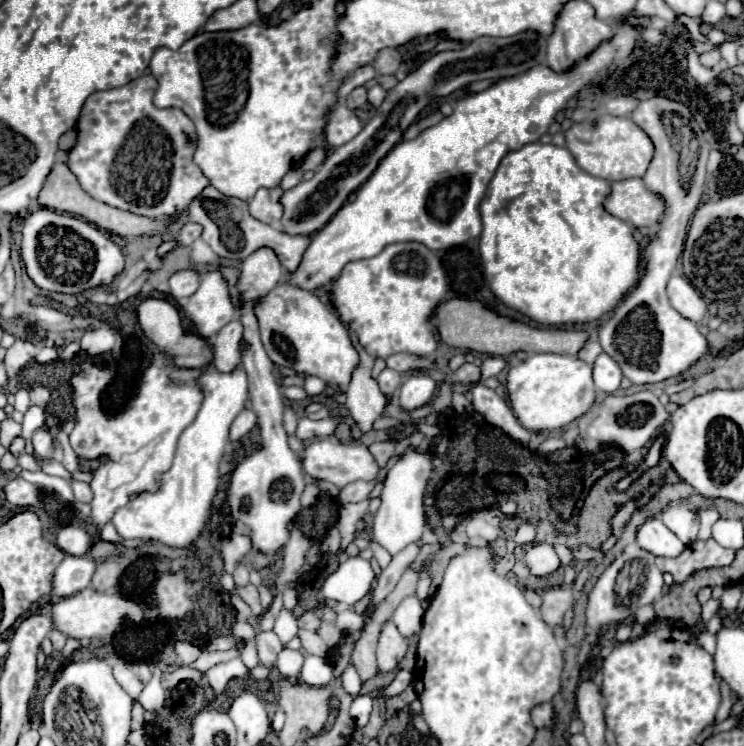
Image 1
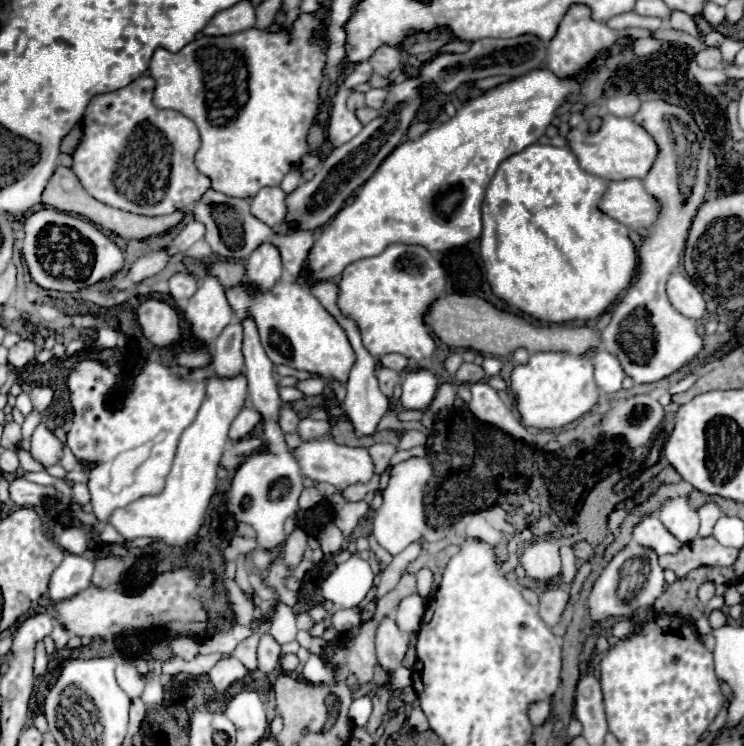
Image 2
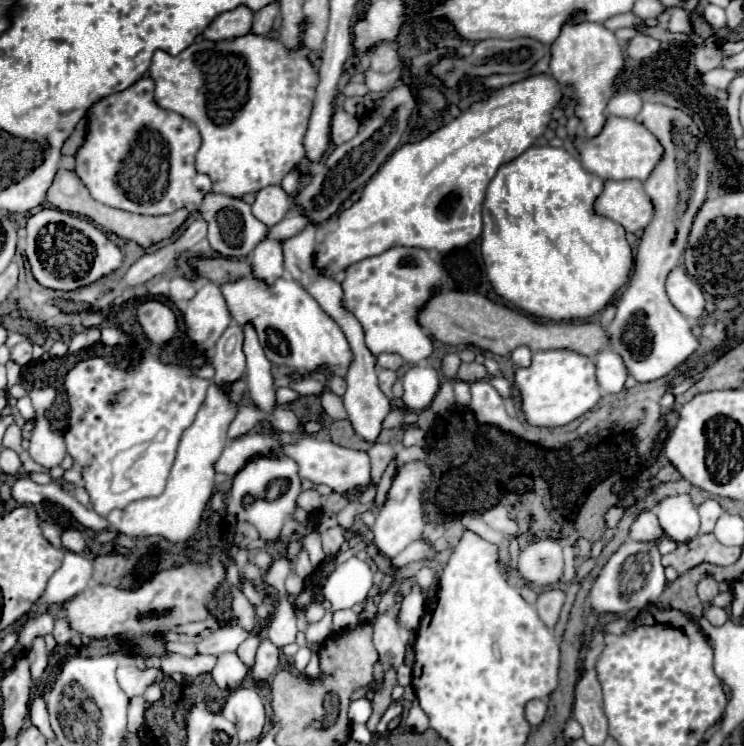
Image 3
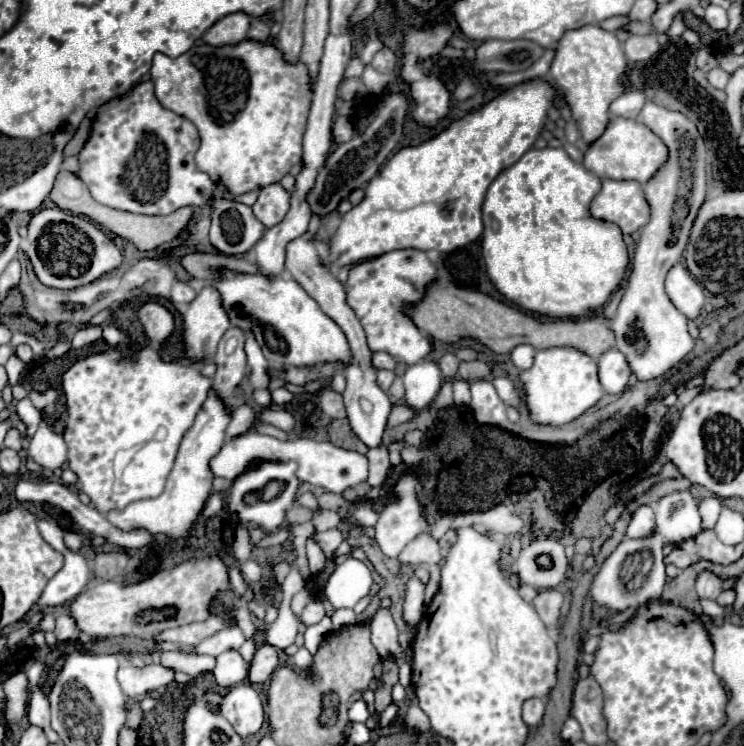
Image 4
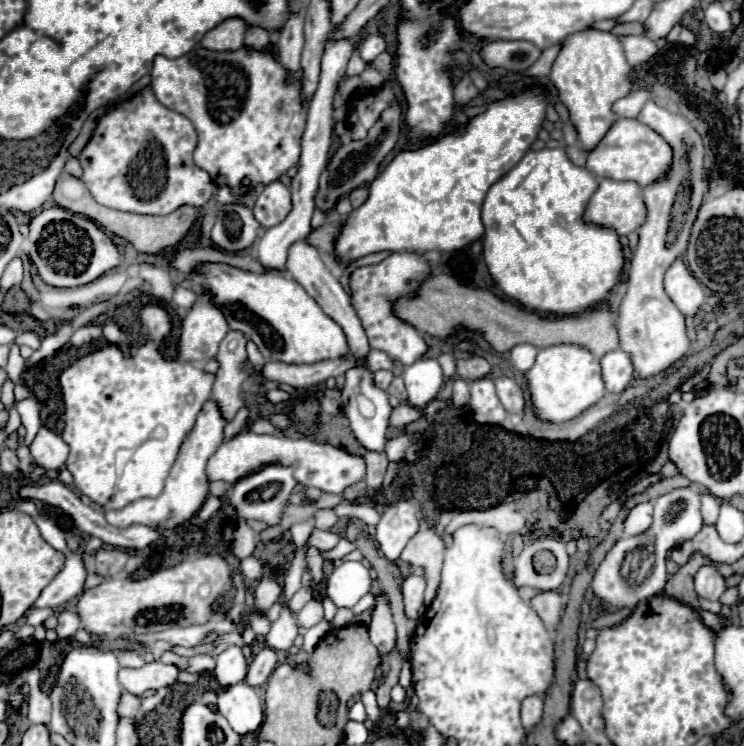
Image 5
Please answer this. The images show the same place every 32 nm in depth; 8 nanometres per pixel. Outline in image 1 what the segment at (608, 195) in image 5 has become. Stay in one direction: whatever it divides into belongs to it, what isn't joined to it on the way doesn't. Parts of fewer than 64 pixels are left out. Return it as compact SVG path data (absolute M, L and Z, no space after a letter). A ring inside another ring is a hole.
M642 178L612 182L612 194L606 198L604 208L612 216L630 222L634 228L652 228L664 218L666 212L664 198L650 192Z

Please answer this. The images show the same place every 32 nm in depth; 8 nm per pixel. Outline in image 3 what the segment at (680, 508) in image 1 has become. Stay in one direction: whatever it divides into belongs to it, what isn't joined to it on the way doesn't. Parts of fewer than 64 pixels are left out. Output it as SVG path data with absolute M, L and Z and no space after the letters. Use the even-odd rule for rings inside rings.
M688 494L664 498L656 506L656 514L664 532L676 542L688 542L694 536L698 536L700 518Z

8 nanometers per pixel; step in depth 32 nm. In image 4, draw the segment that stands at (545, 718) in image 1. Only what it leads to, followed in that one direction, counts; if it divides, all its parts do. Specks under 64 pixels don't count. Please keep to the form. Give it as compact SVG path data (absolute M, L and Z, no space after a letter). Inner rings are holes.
M530 698L524 702L524 708L522 708L522 718L528 726L536 726L540 724L542 716L544 716L544 708L546 708L546 702L542 698Z

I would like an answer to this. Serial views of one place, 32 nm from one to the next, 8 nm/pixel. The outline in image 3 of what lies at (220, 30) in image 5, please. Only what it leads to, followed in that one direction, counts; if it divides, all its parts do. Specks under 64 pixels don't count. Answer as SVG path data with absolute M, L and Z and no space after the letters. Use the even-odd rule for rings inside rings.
M234 8L232 12L222 12L220 16L216 16L216 20L212 20L212 24L208 24L208 28L204 30L204 38L228 40L228 38L242 36L250 32L252 18L254 12L250 8Z

